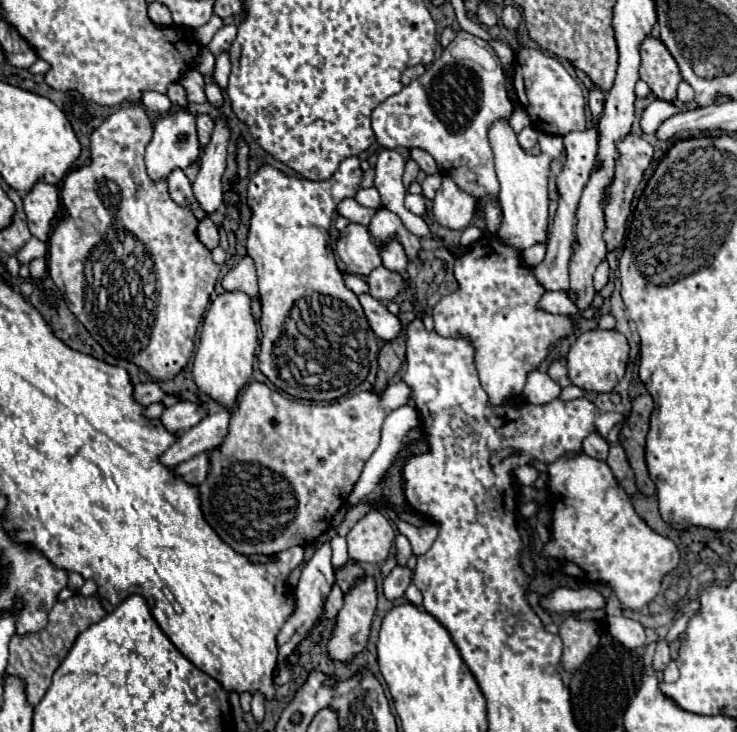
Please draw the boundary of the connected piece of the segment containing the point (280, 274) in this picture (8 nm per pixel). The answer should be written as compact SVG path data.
M349 156L341 162L341 166L337 168L337 172L329 178L329 180L321 180L321 182L311 182L311 180L299 180L299 178L291 178L285 176L283 172L271 168L271 166L263 166L259 168L259 172L251 178L251 184L247 188L247 204L253 210L251 216L251 226L249 226L249 238L247 238L247 252L255 262L257 268L257 280L259 280L259 300L261 300L261 352L259 352L259 370L283 392L287 392L293 398L301 398L301 400L313 400L313 402L323 402L323 400L337 400L341 396L347 396L349 392L353 392L369 374L371 362L377 360L377 338L363 314L363 308L357 300L357 296L345 286L343 282L343 274L339 272L337 264L335 264L335 256L331 250L331 236L329 236L329 224L331 224L331 216L337 208L337 204L347 198L347 196L355 196L355 192L359 190L359 182L361 182L361 168L359 168L359 158L357 156Z

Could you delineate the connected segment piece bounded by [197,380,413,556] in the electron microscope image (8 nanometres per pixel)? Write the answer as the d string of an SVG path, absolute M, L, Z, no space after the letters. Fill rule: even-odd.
M253 382L249 384L243 392L241 392L241 398L239 398L239 408L237 412L231 416L231 424L229 424L229 432L227 436L223 438L223 442L211 450L209 454L209 474L205 478L203 484L199 484L199 498L201 498L201 512L205 516L205 520L209 522L209 526L217 532L217 536L229 544L235 552L243 554L243 556L253 556L253 554L279 554L291 546L309 546L313 544L323 532L327 532L331 528L331 520L333 516L337 514L337 510L347 502L347 496L349 492L353 490L355 482L359 480L361 476L361 470L365 466L365 462L369 460L369 456L377 450L379 446L379 432L381 432L381 426L383 426L383 420L385 416L403 406L403 404L409 404L413 396L413 390L403 382L393 382L389 384L389 388L383 392L383 396L377 396L373 392L359 392L359 394L353 394L349 396L347 400L343 402L333 402L333 404L327 404L327 406L315 406L315 404L301 404L297 400L289 400L285 398L283 394L271 390L267 384L263 382Z

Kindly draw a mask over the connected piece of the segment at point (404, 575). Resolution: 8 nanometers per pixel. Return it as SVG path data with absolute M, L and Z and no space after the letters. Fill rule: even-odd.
M397 566L391 570L391 574L383 580L383 594L387 600L395 600L395 598L401 598L403 592L407 590L411 582L411 570L405 566Z

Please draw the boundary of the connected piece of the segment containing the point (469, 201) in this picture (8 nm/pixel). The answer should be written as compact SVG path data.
M443 176L443 184L433 200L435 220L449 230L463 230L475 216L475 200L459 190L459 186Z

